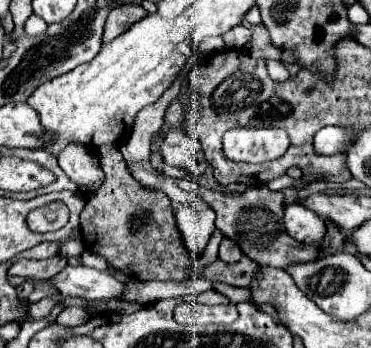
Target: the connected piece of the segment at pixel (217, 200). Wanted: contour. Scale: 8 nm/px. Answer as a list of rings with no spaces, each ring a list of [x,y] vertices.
[[[199,186],[197,200],[203,200],[209,204],[209,208],[217,214],[217,228],[223,236],[237,242],[237,246],[243,250],[245,256],[249,256],[259,266],[269,268],[287,268],[295,262],[311,262],[319,256],[317,244],[303,244],[297,242],[283,230],[283,206],[285,206],[285,194],[283,192],[271,192],[267,186],[253,186],[247,188],[239,196],[231,196],[225,192],[215,192]]]

